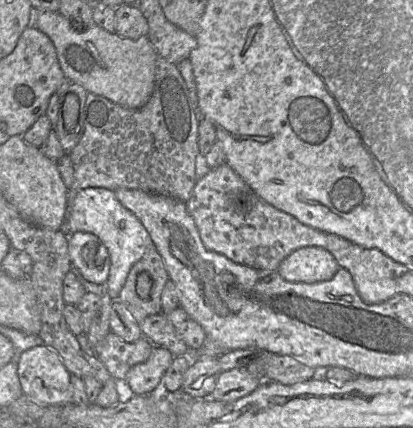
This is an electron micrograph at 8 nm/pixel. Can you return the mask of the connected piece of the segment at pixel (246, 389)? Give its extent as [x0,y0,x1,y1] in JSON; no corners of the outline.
[210,369,262,402]

